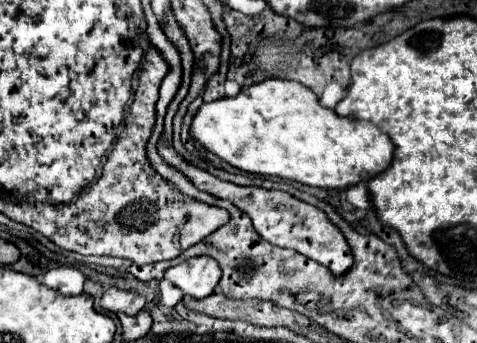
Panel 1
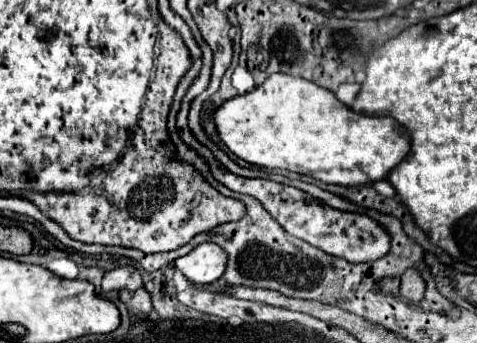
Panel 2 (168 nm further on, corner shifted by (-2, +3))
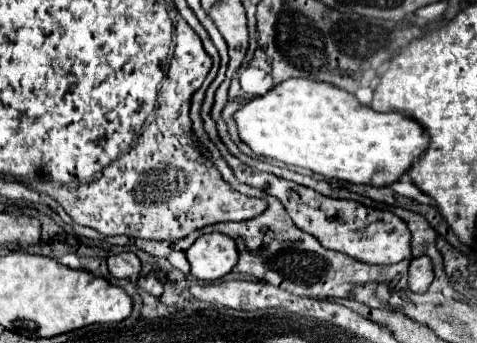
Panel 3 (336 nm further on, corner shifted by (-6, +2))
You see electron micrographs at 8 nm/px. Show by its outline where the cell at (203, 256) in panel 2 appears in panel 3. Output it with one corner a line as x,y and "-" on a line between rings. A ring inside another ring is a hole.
220,232
202,234
186,250
186,256
192,266
192,276
206,282
226,276
238,262
236,242

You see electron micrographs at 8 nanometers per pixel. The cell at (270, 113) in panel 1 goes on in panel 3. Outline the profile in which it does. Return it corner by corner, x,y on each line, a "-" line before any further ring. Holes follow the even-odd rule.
304,78
280,82
268,94
244,104
234,118
240,138
254,154
352,184
394,184
430,144
428,132
416,120
398,112
376,112
342,88

